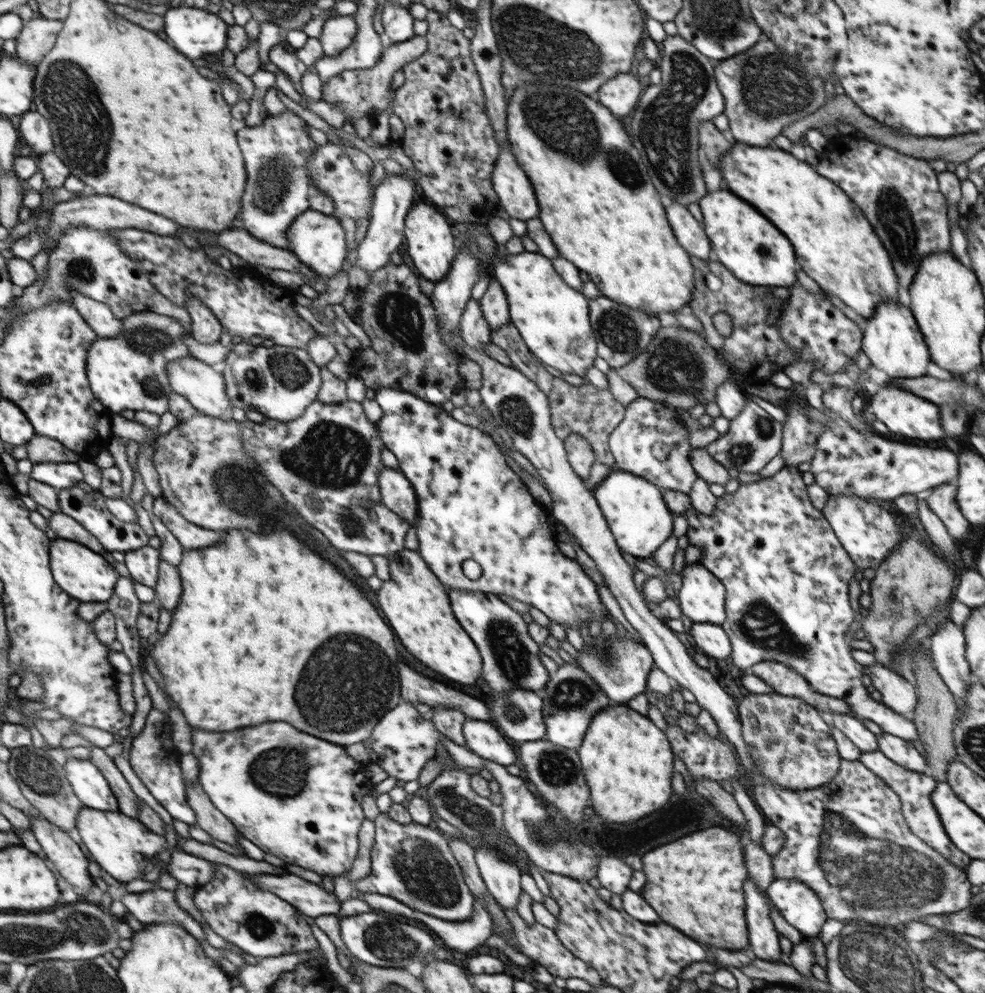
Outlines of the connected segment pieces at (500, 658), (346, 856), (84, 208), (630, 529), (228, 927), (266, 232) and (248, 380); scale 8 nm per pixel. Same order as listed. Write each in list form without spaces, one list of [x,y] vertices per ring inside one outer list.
[[[450,590],[450,602],[460,626],[470,634],[482,654],[482,678],[492,689],[493,695],[506,694],[516,688],[536,692],[548,685],[550,674],[540,660],[539,646],[532,640],[528,633],[528,624],[520,613],[492,593],[470,591],[464,594],[458,590]]]
[[[284,722],[212,734],[191,728],[191,737],[192,753],[200,767],[199,783],[214,806],[230,818],[238,833],[265,853],[274,854],[288,865],[302,866],[320,876],[333,878],[351,870],[359,847],[357,834],[365,819],[360,802],[373,789],[366,777],[366,763],[353,760],[346,748],[300,732]]]
[[[95,194],[80,196],[70,200],[68,202],[60,202],[58,206],[55,206],[51,213],[52,224],[47,231],[40,231],[39,235],[36,232],[30,232],[24,237],[20,237],[14,241],[14,245],[10,247],[14,253],[14,257],[29,260],[30,262],[37,255],[38,252],[42,252],[45,248],[52,248],[57,245],[61,234],[64,234],[65,230],[72,228],[73,226],[87,226],[88,228],[96,228],[100,230],[109,229],[125,229],[125,228],[138,228],[148,230],[148,232],[156,232],[160,236],[178,236],[178,230],[182,230],[182,226],[178,226],[176,222],[160,216],[160,214],[154,214],[154,212],[148,212],[140,206],[134,206],[134,204],[128,204],[128,202],[122,202],[118,198],[112,198],[112,196],[104,196]]]
[[[612,469],[592,491],[622,552],[642,559],[650,557],[673,534],[673,516],[664,502],[664,490],[649,480]]]
[[[225,865],[219,868],[220,872],[210,882],[194,888],[198,910],[218,936],[259,959],[319,948],[311,925],[293,904],[274,896],[268,889],[256,888],[252,880],[247,883],[244,874],[235,869]]]
[[[286,109],[278,115],[268,114],[262,124],[250,127],[242,125],[238,130],[238,144],[246,162],[246,192],[242,198],[240,220],[254,238],[276,248],[288,249],[288,229],[297,216],[314,210],[325,215],[334,213],[332,200],[320,192],[308,176],[306,161],[316,151],[316,142],[308,136],[306,121]]]
[[[235,340],[229,355],[223,361],[226,366],[221,373],[232,408],[240,408],[243,411],[252,409],[264,415],[265,418],[288,422],[303,416],[304,410],[317,400],[321,385],[321,369],[312,362],[307,349],[276,344],[272,347],[255,346],[248,341]]]

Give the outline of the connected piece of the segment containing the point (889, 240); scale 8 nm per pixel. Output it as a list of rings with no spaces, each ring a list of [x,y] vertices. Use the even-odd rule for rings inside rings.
[[[856,136],[836,137],[828,142],[824,151],[818,152],[818,158],[816,172],[836,183],[874,227],[874,232],[891,256],[892,268],[900,286],[908,288],[913,283],[924,257],[939,252],[951,252],[948,206],[940,193],[937,173],[932,169],[931,162],[901,154],[891,147]]]

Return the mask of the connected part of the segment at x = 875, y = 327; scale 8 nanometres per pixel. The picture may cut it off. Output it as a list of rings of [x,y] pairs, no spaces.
[[[886,300],[878,305],[867,322],[861,350],[870,358],[872,365],[884,370],[892,379],[912,379],[926,375],[926,368],[931,361],[930,351],[909,306],[900,304],[898,300]]]

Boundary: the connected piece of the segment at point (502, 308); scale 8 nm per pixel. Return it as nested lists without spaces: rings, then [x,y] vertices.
[[[492,279],[489,282],[489,287],[480,302],[483,315],[492,331],[511,322],[509,302],[498,281]]]

